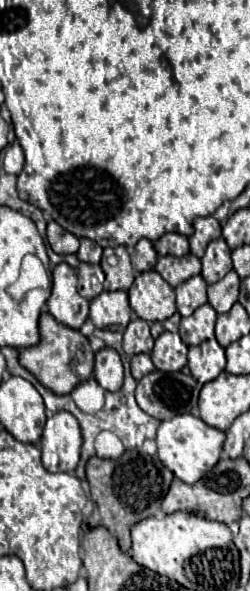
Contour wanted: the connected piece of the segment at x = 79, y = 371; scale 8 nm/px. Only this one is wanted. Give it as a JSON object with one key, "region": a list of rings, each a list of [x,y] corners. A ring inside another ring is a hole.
{"region":[[[42,312],[40,316],[40,342],[36,346],[20,350],[20,364],[32,372],[42,386],[52,390],[54,394],[70,394],[80,382],[88,380],[94,372],[94,352],[86,336],[78,330],[72,330],[52,318],[50,312]]]}

